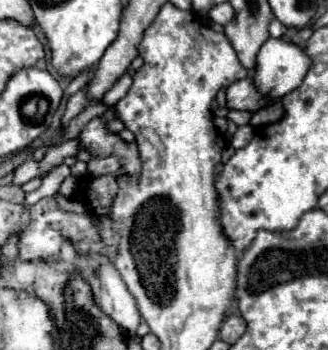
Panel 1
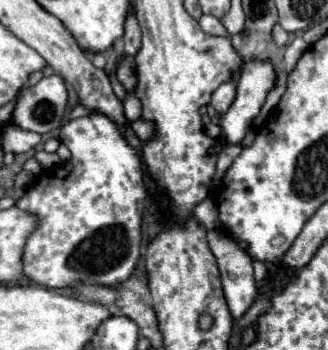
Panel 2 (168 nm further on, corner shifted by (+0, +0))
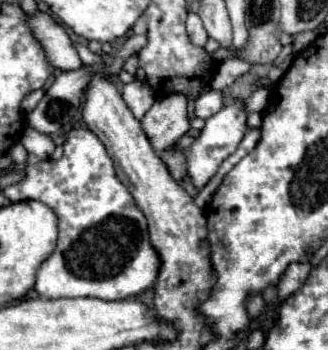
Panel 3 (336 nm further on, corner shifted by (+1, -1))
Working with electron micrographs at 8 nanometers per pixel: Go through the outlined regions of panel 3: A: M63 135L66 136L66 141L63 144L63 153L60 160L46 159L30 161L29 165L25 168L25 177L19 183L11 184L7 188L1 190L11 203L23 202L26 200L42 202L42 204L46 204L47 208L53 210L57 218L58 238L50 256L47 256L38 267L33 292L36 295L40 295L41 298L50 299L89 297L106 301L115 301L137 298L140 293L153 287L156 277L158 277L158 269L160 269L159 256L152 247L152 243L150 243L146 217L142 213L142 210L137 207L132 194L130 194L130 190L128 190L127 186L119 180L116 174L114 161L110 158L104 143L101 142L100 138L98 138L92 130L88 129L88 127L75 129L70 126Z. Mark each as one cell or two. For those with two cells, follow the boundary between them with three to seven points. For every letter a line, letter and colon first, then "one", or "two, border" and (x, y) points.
A: one

